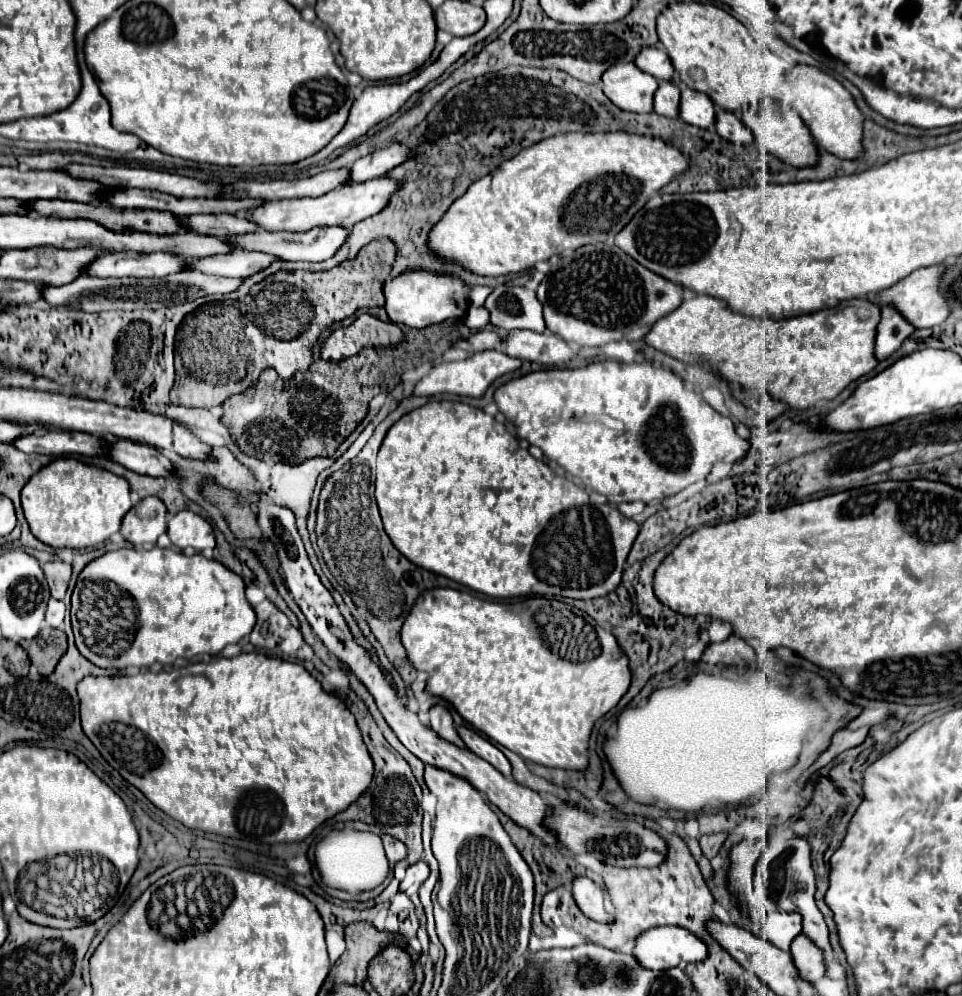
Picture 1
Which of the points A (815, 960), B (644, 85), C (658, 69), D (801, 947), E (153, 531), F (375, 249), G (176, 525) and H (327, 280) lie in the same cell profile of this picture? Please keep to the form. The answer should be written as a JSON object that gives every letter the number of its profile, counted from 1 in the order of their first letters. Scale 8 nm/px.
{"A":1,"B":2,"C":3,"D":1,"E":4,"F":5,"G":6,"H":5}

